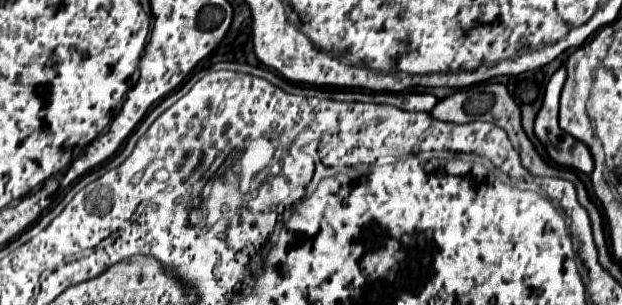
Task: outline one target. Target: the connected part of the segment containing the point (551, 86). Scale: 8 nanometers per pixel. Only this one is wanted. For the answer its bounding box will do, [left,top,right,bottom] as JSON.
[534,66,594,174]

